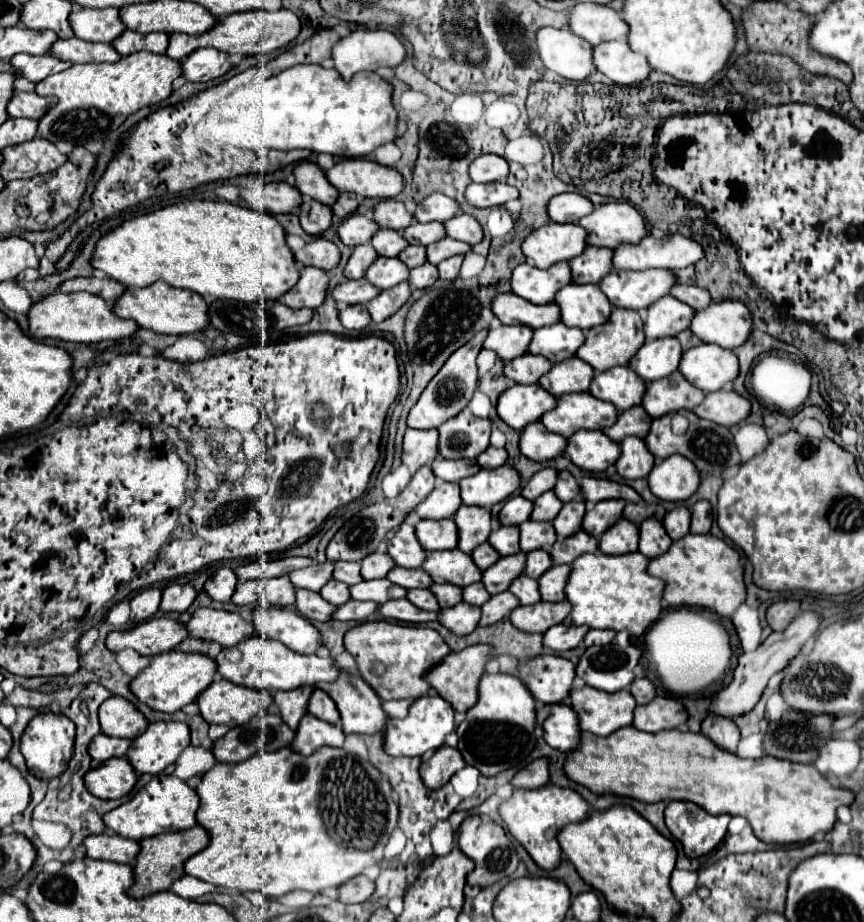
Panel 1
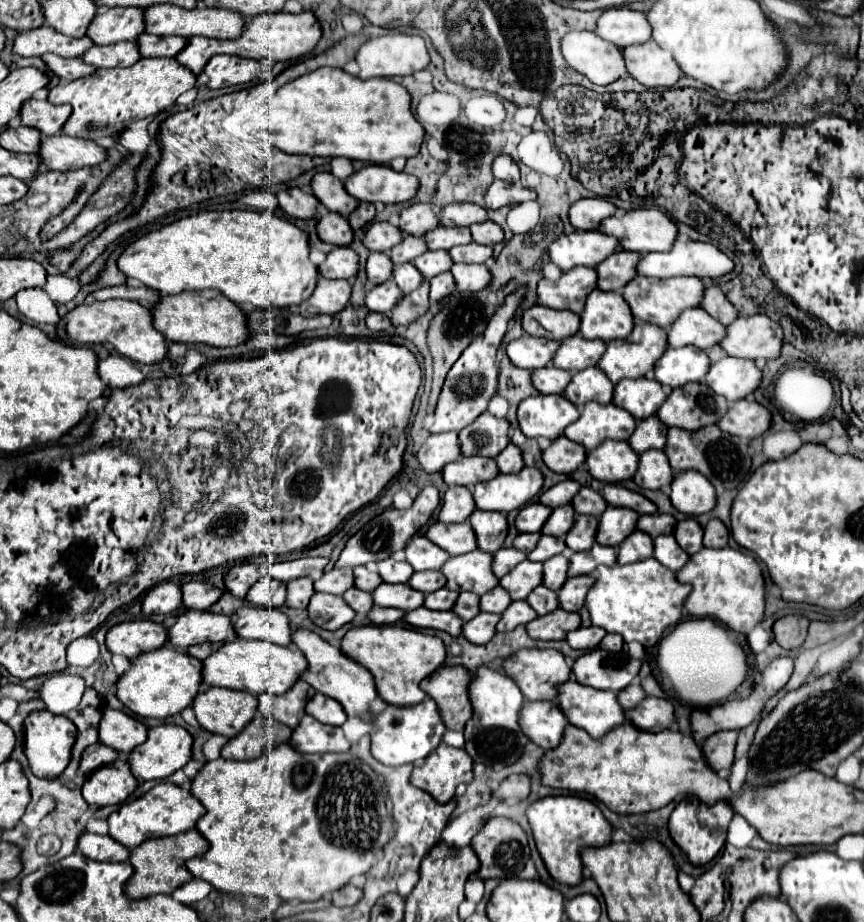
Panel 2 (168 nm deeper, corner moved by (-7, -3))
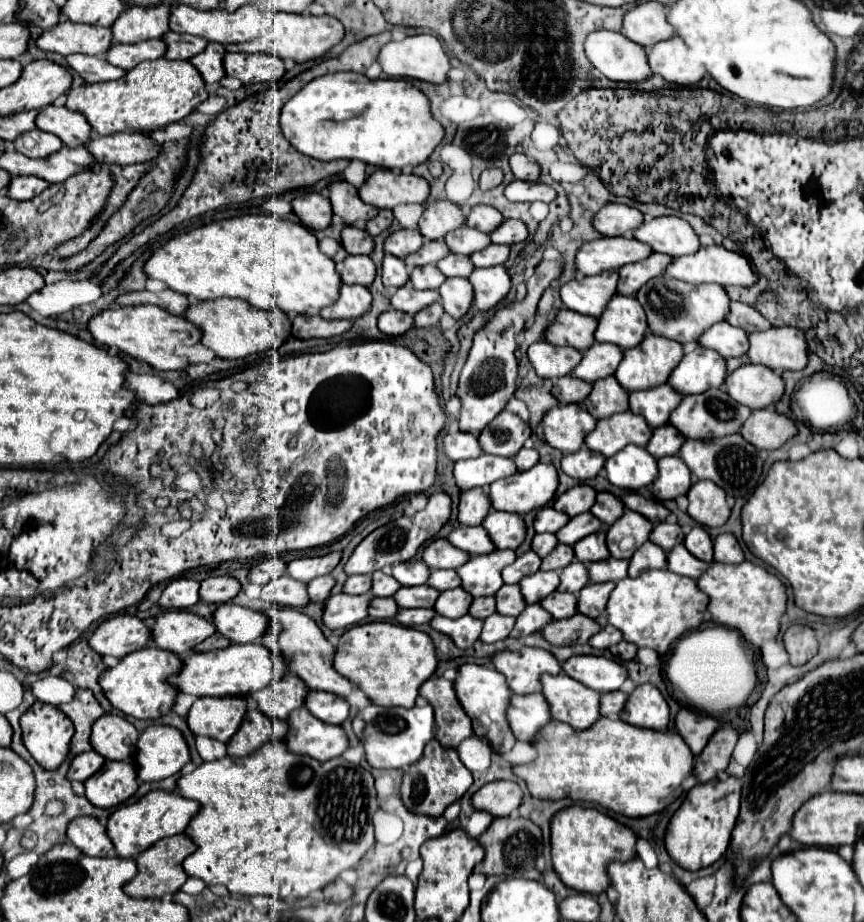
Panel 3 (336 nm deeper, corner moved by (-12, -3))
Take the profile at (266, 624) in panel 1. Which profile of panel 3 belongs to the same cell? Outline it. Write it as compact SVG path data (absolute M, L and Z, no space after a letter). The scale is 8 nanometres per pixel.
M225 603L215 609L213 627L233 643L253 643L267 631L269 619L241 605Z

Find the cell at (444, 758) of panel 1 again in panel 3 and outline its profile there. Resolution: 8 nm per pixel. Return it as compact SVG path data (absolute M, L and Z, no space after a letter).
M431 739L425 745L423 757L417 763L411 763L407 767L401 767L403 771L403 783L401 783L401 801L405 807L415 815L427 815L427 817L441 817L443 811L459 801L463 793L471 787L473 777L467 771L467 767L461 763L455 749L443 749L435 739Z

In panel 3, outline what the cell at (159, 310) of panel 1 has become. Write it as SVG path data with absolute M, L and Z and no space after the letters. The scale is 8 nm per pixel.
M221 297L215 301L201 301L197 305L189 305L185 313L185 319L201 327L203 331L201 343L213 349L215 355L221 359L243 359L253 353L279 349L291 337L291 321L285 315L285 321L281 327L281 317L283 313L279 309L261 311L241 299L231 299L231 297Z

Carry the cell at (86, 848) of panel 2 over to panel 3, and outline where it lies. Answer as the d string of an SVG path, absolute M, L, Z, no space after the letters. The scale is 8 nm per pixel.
M77 817L67 827L67 839L79 847L81 853L91 857L113 855L113 845L105 833L105 827L95 817Z

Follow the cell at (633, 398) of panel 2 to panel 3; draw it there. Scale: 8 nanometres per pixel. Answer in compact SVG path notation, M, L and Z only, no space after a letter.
M665 383L653 389L629 393L629 407L633 413L643 415L647 423L655 429L669 423L669 415L681 403L681 399L683 395Z

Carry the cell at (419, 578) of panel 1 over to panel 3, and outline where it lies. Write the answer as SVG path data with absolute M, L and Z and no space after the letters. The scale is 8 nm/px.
M439 569L439 571L431 571L427 585L431 585L437 591L445 591L445 589L461 587L461 579L453 569Z

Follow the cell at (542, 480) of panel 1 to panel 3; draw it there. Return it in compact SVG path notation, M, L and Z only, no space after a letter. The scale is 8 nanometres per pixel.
M575 485L569 491L565 491L557 501L555 501L555 509L567 513L569 517L575 517L579 513L585 513L593 507L597 497L597 491L589 485Z

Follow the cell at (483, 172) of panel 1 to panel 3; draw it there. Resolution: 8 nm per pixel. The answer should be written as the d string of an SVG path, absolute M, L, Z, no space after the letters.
M515 153L509 163L511 163L511 169L513 169L513 173L515 173L517 179L521 179L521 181L537 181L539 179L541 167L539 167L539 163L529 161L527 155Z

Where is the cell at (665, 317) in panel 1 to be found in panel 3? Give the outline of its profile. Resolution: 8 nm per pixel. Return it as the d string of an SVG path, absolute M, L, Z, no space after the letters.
M715 323L705 335L701 335L699 345L705 345L713 351L717 351L721 357L743 357L749 351L749 339L747 333L725 323Z

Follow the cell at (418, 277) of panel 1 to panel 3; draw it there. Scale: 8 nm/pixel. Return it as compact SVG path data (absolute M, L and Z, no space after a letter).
M451 277L441 285L439 293L441 293L443 309L453 319L461 319L469 311L471 303L473 303L473 285L469 283L469 279Z

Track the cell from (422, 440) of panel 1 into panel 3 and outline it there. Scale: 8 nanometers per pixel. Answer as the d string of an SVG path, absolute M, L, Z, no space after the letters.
M455 431L455 433L447 433L445 435L445 443L443 443L445 455L453 461L461 461L461 459L471 459L471 457L479 457L483 453L477 437L473 433L463 433L463 431Z

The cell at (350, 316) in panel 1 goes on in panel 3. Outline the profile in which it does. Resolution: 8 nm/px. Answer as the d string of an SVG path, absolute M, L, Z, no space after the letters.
M391 309L379 317L379 329L381 329L381 333L385 333L389 337L401 337L411 327L413 327L413 315L403 313L403 311Z

